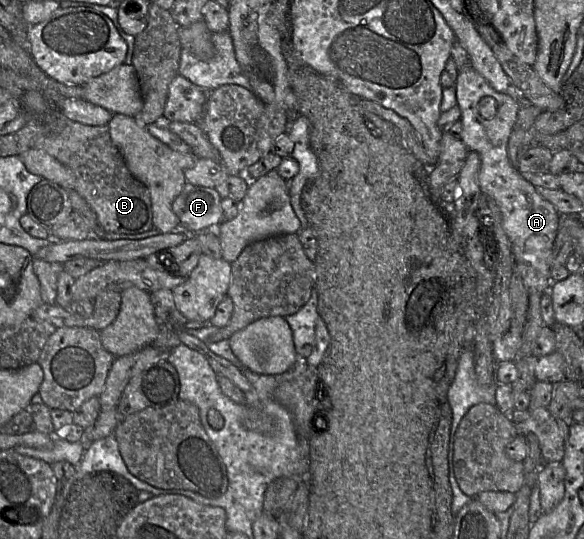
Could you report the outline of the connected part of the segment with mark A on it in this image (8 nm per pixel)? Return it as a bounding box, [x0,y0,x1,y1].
[455,64,561,294]

